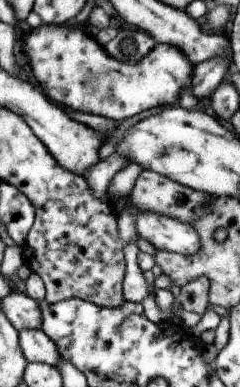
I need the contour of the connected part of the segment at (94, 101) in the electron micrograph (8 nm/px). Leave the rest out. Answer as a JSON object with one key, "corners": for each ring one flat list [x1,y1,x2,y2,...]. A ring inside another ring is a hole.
{"corners":[[39,25,32,29,23,39,25,51,33,75,43,88,43,94,54,104,64,109,93,113,111,118,121,123,141,111,164,104,176,104,182,87,191,88,192,69,194,66,187,56,176,47,167,44,156,45,144,58,139,61,123,62,111,57,104,46,95,37,87,35,82,27,57,25]]}

